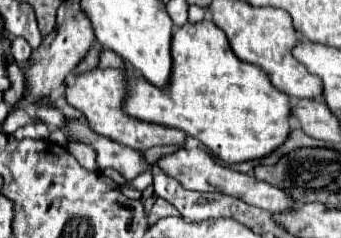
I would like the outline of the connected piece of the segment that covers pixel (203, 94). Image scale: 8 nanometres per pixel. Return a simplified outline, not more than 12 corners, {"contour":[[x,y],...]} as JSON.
{"contour":[[211,19],[177,27],[157,87],[125,113],[227,163],[291,131],[289,97]]}

